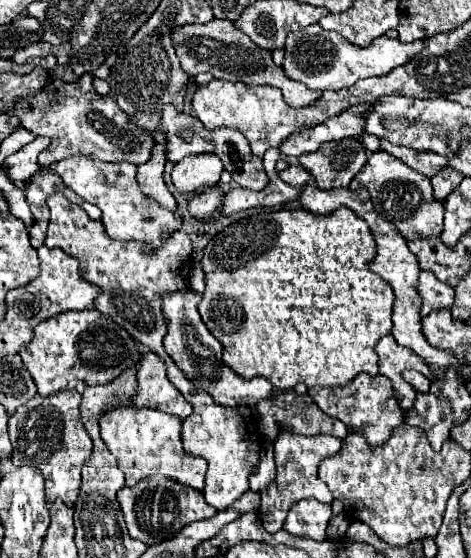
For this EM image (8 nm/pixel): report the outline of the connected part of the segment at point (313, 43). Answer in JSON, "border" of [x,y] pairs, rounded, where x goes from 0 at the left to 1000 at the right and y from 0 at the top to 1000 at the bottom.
{"border":[[[660,43],[609,61],[601,129],[609,140],[631,143],[665,161],[720,161],[728,154],[749,154],[762,140],[826,133],[834,122],[856,118],[885,93],[894,93],[894,82],[898,72],[860,79],[843,68],[805,65],[779,86],[762,86],[732,72],[720,57],[686,54],[677,43]]]}

